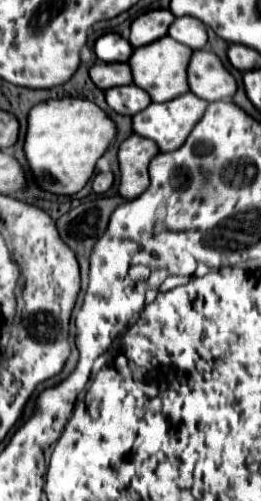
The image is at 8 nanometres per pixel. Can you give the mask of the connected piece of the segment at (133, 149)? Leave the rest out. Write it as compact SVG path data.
M129 136L121 148L119 148L119 168L121 168L121 184L119 184L119 194L125 200L141 196L147 186L149 186L149 174L147 166L151 158L155 158L159 148L155 142L143 136Z

